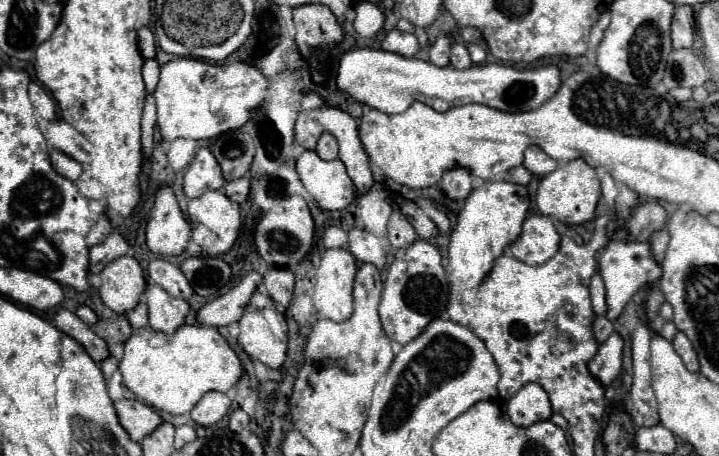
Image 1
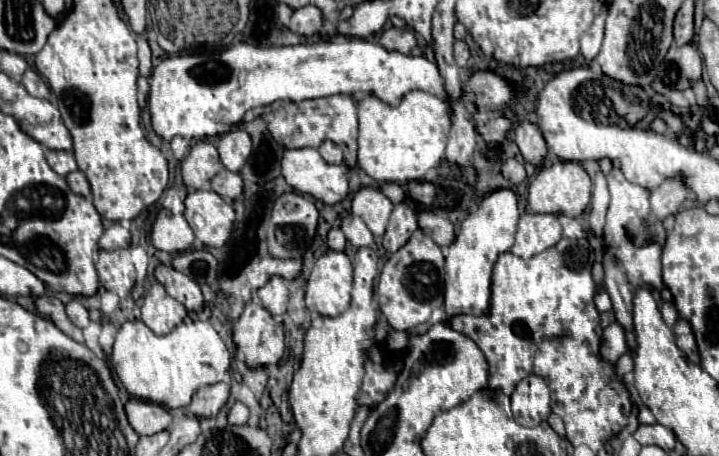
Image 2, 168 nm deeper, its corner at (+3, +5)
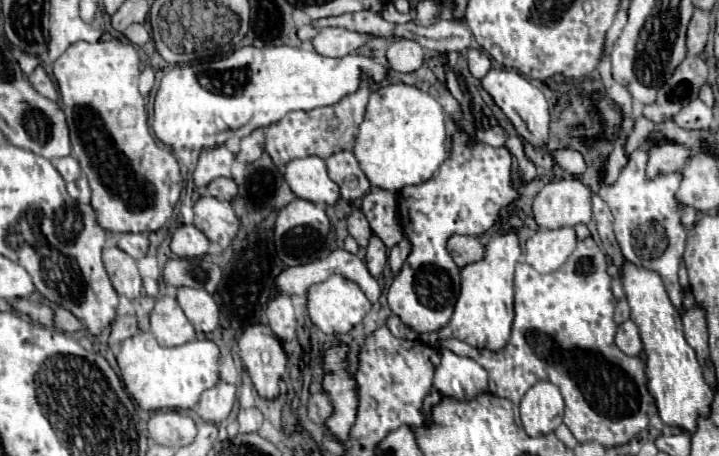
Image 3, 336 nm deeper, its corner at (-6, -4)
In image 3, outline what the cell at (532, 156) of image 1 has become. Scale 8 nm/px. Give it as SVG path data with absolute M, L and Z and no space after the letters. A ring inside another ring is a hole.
M491 69L483 79L481 87L493 97L497 107L507 115L507 119L513 123L517 135L525 139L535 149L547 149L549 141L549 109L547 101L539 87L535 87L529 79L525 79L519 73L505 71L505 69Z

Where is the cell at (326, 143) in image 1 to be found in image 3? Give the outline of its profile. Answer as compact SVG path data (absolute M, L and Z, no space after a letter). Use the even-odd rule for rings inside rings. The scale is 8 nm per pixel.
M339 151L327 159L329 177L339 185L343 199L359 199L369 189L371 183L361 171L353 151Z

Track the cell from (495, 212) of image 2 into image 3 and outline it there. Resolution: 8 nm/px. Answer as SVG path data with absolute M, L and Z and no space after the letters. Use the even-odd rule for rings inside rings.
M509 229L503 235L493 235L489 243L485 245L483 259L465 265L461 269L461 293L455 303L455 311L451 321L425 337L419 335L419 339L431 347L439 347L443 339L455 337L459 341L465 341L475 347L487 347L487 349L501 349L511 335L511 323L513 323L513 269L521 261L521 247L519 247L519 235L515 229Z

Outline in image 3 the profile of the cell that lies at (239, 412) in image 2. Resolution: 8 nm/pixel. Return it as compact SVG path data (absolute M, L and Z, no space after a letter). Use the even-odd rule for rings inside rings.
M251 407L251 409L239 411L239 431L241 433L253 433L261 427L261 423L263 423L263 415L259 409Z

